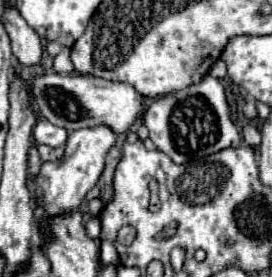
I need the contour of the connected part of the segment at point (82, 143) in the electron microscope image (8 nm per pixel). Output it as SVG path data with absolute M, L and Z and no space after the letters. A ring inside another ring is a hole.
M105 124L95 128L82 128L68 135L63 158L59 158L55 162L41 164L41 172L35 182L35 194L43 202L47 216L65 214L65 212L79 208L85 194L97 184L97 180L103 172L105 154L109 152L109 148L115 142L117 142L115 132ZM111 138L115 138L115 140L111 140Z

